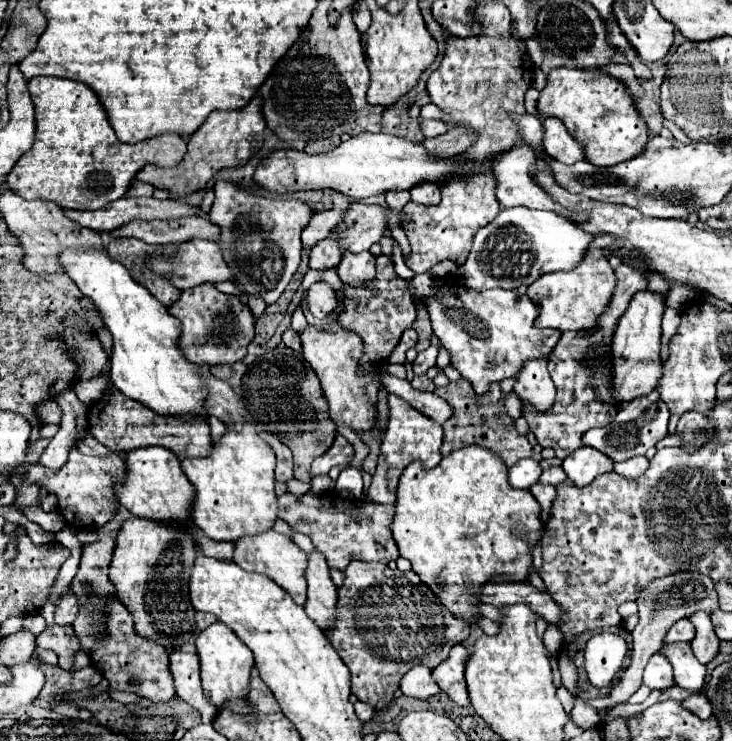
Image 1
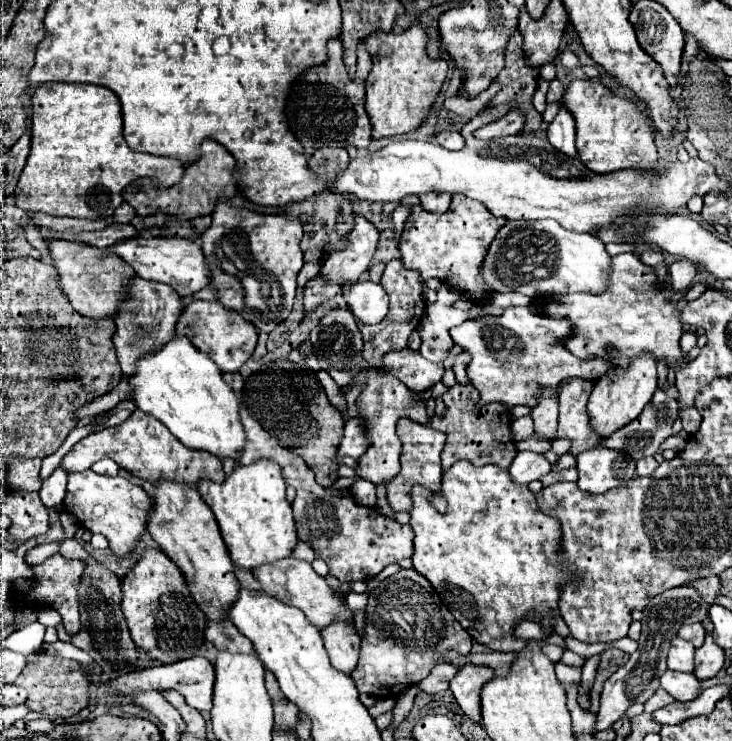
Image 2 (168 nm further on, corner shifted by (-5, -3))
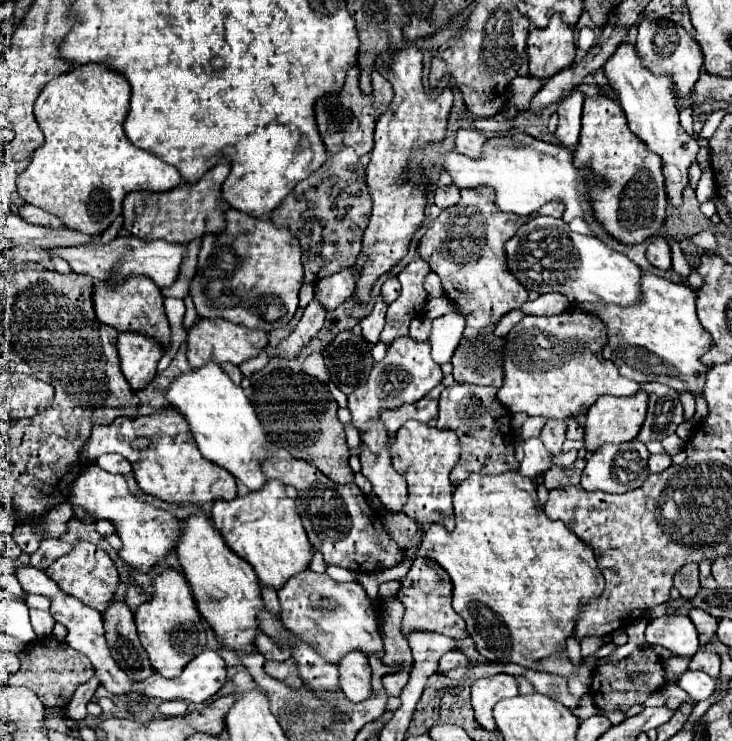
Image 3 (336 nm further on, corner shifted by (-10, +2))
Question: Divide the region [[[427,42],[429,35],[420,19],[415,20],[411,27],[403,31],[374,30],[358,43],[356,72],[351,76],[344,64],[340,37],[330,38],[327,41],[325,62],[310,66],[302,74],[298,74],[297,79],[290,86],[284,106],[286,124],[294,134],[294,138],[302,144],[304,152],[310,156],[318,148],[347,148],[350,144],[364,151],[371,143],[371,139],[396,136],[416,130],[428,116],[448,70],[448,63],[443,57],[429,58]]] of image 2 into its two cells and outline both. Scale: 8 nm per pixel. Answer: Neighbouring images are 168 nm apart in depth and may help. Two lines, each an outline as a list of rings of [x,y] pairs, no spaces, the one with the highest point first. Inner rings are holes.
[[[420,19],[403,31],[374,30],[362,40],[372,59],[372,69],[365,81],[365,108],[371,120],[372,139],[416,130],[428,116],[445,81],[448,63],[442,58],[429,58],[429,35]]]
[[[340,37],[330,38],[325,62],[298,74],[290,86],[284,106],[286,124],[309,156],[318,148],[347,148],[350,144],[364,151],[371,143],[371,120],[365,108],[365,81],[372,69],[372,59],[362,41],[357,45],[356,55],[356,72],[351,76],[344,64]]]

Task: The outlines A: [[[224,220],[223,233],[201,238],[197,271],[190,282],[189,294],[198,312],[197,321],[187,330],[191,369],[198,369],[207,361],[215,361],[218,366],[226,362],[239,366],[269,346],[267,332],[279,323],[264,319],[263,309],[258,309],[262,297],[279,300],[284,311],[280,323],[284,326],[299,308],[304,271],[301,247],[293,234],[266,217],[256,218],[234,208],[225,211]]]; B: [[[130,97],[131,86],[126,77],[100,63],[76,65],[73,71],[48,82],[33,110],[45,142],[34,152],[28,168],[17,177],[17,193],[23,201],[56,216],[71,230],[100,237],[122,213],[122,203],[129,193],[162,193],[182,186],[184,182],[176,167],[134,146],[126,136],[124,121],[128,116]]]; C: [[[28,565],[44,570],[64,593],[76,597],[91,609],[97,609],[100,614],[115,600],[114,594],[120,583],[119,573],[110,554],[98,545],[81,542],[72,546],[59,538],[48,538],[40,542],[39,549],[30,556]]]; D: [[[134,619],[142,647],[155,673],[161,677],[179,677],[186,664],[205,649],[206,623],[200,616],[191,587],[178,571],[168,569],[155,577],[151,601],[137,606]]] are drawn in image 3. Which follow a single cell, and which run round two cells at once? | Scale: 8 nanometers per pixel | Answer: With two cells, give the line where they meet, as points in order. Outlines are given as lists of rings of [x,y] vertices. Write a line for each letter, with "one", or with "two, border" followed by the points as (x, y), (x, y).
A: two, border (198, 319), (222, 317), (231, 322), (259, 328), (266, 332)
B: one
C: two, border (73, 546), (68, 552), (56, 558), (45, 569), (45, 572)
D: one

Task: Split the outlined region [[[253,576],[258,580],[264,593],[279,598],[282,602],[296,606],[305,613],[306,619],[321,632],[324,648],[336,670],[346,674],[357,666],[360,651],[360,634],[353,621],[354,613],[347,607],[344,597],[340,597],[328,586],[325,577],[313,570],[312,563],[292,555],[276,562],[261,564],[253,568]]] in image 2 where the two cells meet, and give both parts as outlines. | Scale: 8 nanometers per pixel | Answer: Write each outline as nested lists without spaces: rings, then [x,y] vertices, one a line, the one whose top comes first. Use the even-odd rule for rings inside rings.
[[[292,555],[280,558],[276,562],[261,564],[253,568],[253,576],[258,580],[264,593],[279,598],[282,602],[296,606],[305,613],[306,619],[315,625],[319,631],[333,621],[353,620],[354,613],[347,607],[344,597],[340,597],[328,586],[325,577],[313,570],[312,563]]]
[[[333,621],[320,632],[331,664],[336,670],[350,674],[357,666],[361,642],[354,621]]]

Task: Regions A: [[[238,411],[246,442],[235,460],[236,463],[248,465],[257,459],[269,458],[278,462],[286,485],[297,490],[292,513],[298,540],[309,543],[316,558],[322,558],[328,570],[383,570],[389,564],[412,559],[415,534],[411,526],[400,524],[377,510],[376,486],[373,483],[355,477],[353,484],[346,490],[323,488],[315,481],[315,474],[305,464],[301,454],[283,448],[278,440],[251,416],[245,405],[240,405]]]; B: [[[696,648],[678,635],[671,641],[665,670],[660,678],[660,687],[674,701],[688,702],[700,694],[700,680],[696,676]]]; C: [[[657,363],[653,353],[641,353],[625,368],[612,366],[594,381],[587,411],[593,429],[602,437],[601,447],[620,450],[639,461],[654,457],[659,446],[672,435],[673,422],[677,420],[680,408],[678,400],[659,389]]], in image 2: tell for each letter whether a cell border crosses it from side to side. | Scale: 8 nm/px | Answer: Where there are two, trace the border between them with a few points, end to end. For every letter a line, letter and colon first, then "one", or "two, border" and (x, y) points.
A: two, border (348, 489), (354, 501), (362, 505), (374, 507)
B: two, border (668, 669), (693, 673), (695, 675)
C: two, border (658, 388), (636, 417), (613, 431), (607, 437), (602, 438)

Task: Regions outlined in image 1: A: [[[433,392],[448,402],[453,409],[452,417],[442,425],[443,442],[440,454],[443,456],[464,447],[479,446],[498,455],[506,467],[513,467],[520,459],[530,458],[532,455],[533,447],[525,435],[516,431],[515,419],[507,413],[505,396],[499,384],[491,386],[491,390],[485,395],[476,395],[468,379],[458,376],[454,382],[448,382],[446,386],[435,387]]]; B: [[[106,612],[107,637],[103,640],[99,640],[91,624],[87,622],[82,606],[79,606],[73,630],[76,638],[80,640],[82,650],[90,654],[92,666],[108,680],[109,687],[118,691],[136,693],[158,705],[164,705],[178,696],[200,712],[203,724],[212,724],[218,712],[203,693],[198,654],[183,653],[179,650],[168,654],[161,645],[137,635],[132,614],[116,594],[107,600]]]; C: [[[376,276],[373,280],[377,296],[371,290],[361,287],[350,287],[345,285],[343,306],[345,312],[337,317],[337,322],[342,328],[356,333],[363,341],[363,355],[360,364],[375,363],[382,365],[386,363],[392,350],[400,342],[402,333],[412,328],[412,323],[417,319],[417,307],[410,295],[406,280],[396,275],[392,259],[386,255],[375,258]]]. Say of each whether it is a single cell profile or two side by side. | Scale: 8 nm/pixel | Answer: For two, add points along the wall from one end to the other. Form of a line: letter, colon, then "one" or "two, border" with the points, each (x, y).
A: one
B: two, border (169, 654), (168, 669), (177, 695)
C: one

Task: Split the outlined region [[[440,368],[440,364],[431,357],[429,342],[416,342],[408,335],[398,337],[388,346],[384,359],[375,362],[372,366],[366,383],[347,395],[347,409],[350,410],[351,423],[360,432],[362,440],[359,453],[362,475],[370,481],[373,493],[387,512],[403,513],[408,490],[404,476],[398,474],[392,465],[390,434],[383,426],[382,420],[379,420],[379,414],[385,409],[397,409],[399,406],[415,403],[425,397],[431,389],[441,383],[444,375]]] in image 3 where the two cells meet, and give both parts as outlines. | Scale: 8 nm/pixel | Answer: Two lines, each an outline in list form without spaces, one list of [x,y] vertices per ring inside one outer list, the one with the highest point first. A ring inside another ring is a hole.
[[[406,335],[398,337],[388,346],[384,359],[372,366],[366,383],[347,395],[347,409],[350,410],[351,423],[360,432],[362,447],[365,450],[378,454],[384,448],[389,448],[390,434],[383,426],[382,420],[379,420],[379,414],[385,409],[397,409],[399,406],[415,403],[425,397],[431,389],[441,383],[444,375],[440,368],[440,364],[431,357],[429,342],[416,342]]]
[[[361,447],[359,457],[362,475],[370,481],[373,493],[385,507],[385,511],[403,513],[408,498],[407,483],[392,465],[390,448],[374,454]]]

